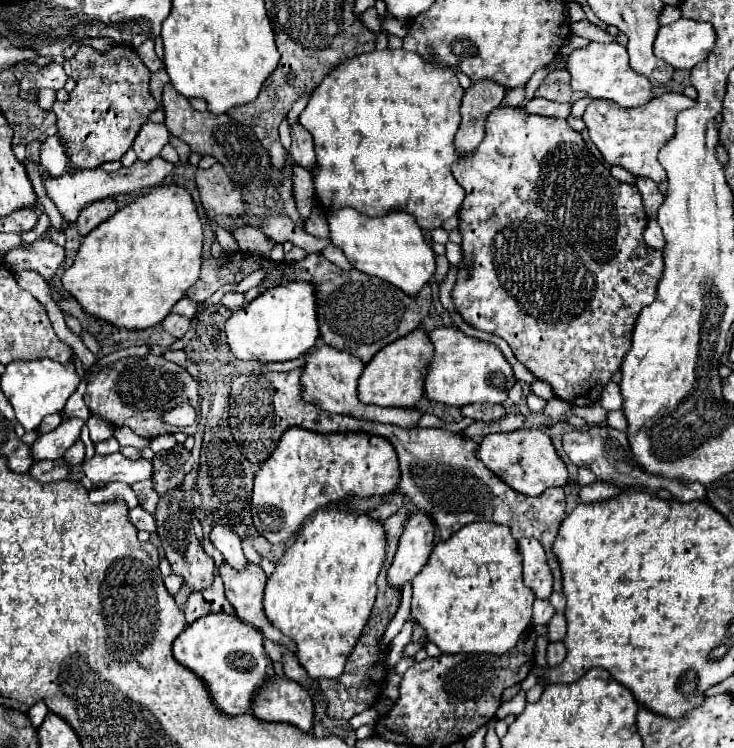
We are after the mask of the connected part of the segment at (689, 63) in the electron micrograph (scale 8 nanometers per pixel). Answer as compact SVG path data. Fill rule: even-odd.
M679 18L673 24L661 26L655 38L655 56L677 70L691 70L707 58L715 44L715 28L705 22Z

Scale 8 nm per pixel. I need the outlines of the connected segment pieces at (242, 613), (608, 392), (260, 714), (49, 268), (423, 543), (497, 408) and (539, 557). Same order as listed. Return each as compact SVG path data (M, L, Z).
M223 562L217 574L225 582L225 596L235 608L235 616L241 622L257 628L265 638L277 644L285 644L293 652L295 644L287 636L283 636L283 632L271 626L271 622L263 612L263 590L265 590L267 576L261 570L261 566L249 564L243 570L235 570L227 562Z
M607 384L607 388L603 388L601 392L601 400L599 404L605 408L605 410L621 410L623 406L623 400L621 400L621 392L619 392L619 386L617 384Z
M273 676L263 688L259 688L259 696L255 696L255 704L251 704L251 714L263 722L285 722L303 732L311 730L313 724L313 702L309 692L285 678Z
M35 240L33 244L21 244L5 254L5 266L11 272L37 270L45 280L51 280L55 270L65 260L65 250L51 240Z
M415 510L407 524L403 524L403 536L393 558L393 564L387 574L387 582L395 588L401 588L405 582L411 582L421 568L427 564L435 540L435 524L429 512Z
M467 404L461 408L461 414L471 420L491 422L491 420L499 420L501 416L505 416L507 410L501 404Z
M519 538L517 548L521 552L523 582L535 592L537 598L549 598L553 592L553 576L547 566L543 546L535 538Z

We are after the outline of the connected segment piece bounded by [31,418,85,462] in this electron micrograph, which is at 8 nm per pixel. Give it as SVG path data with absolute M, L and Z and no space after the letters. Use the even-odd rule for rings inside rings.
M69 418L61 422L55 430L41 434L33 444L31 444L31 456L33 460L57 460L61 458L77 440L83 428L83 420L79 418Z

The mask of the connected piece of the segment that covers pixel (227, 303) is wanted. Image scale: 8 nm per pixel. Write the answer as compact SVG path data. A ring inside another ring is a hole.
M229 292L229 294L225 294L225 296L221 298L221 304L223 304L225 308L229 308L229 310L239 310L239 308L245 304L245 298L243 298L243 294L233 294L233 292Z

